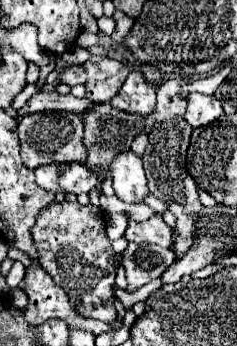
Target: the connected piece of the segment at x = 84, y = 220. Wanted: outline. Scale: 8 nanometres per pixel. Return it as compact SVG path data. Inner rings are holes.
M52 202L38 214L36 224L32 226L34 246L38 248L40 266L62 286L70 298L70 304L84 318L102 320L112 324L116 320L114 308L114 286L116 276L114 268L120 266L122 254L114 252L112 242L106 236L104 212L92 204L82 206L78 202Z

